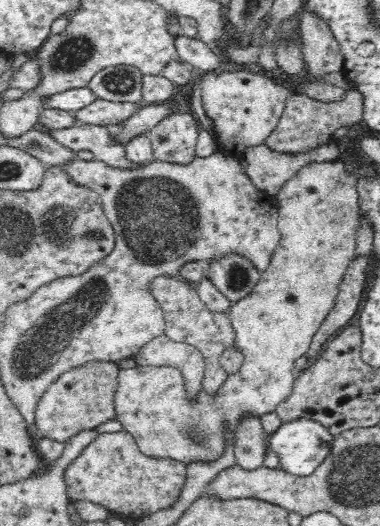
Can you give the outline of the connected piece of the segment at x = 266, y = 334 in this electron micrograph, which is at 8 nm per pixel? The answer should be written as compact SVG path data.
M343 161L312 162L299 168L273 197L277 199L280 242L255 288L245 298L231 303L229 318L235 335L233 346L243 353L244 360L235 374L227 375L215 394L201 390L195 398L188 398L184 378L172 366L137 365L118 370L115 414L122 430L132 434L143 454L172 458L185 464L212 461L223 452L225 431L231 433L233 443L238 422L243 417L261 418L262 414L275 411L277 405L291 394L297 375L293 364L309 352L312 339L335 304L348 266L356 258L357 234L363 225L356 181L355 175L345 172Z

